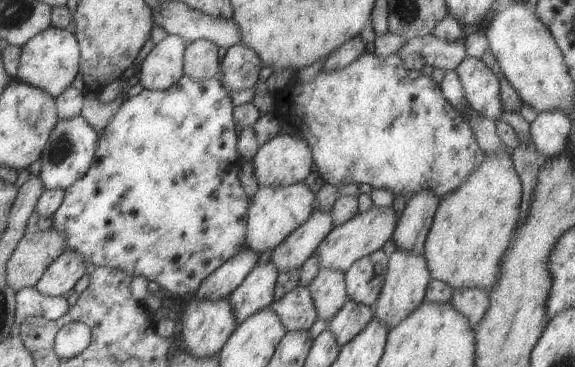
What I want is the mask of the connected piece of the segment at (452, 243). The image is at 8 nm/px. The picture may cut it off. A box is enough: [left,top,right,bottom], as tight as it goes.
[422,154,522,292]

